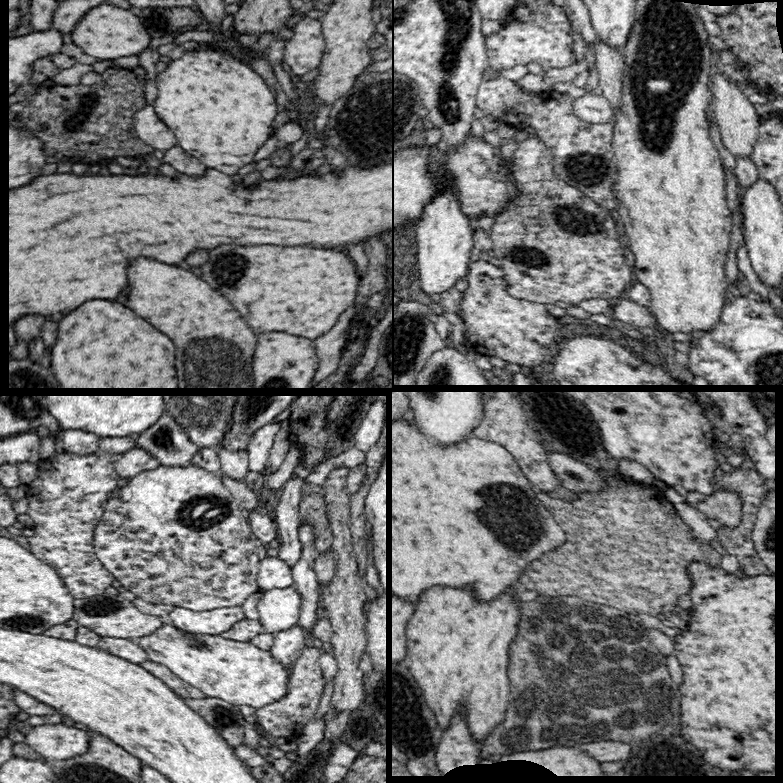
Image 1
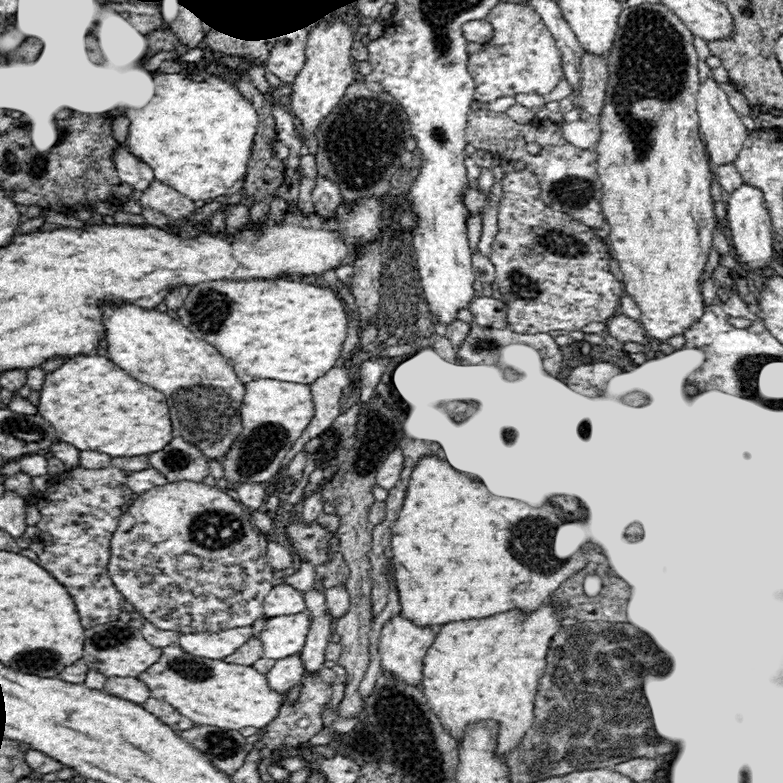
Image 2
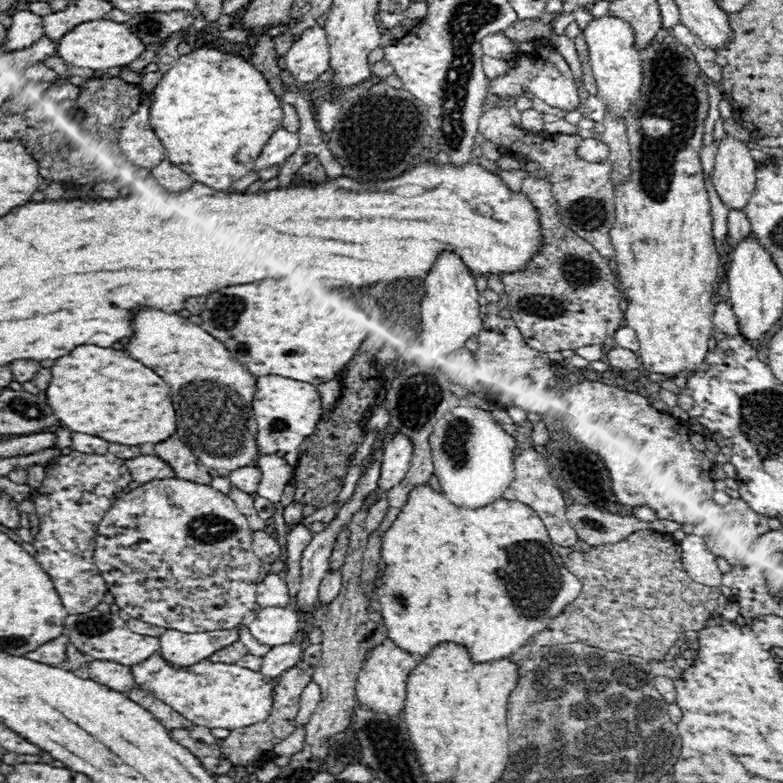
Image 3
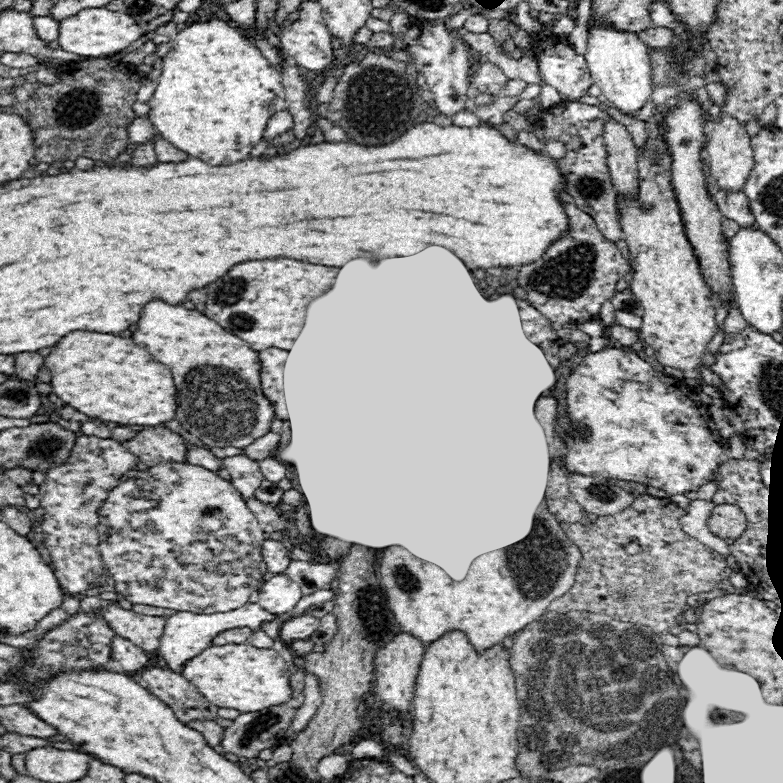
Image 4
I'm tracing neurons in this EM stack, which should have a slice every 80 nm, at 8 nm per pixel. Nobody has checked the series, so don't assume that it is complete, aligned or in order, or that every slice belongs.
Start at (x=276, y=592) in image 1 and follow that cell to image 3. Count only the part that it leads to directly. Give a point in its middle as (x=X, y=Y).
(x=275, y=626)

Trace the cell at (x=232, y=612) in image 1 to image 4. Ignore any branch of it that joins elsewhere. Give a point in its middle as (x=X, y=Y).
(x=186, y=635)

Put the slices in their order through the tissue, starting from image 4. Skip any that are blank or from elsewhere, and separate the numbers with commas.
4, 3, 1, 2

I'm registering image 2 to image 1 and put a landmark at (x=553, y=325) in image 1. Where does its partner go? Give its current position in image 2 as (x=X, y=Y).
(x=558, y=358)

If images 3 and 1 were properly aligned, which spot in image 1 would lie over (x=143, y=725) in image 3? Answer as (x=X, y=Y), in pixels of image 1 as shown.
(x=161, y=696)

